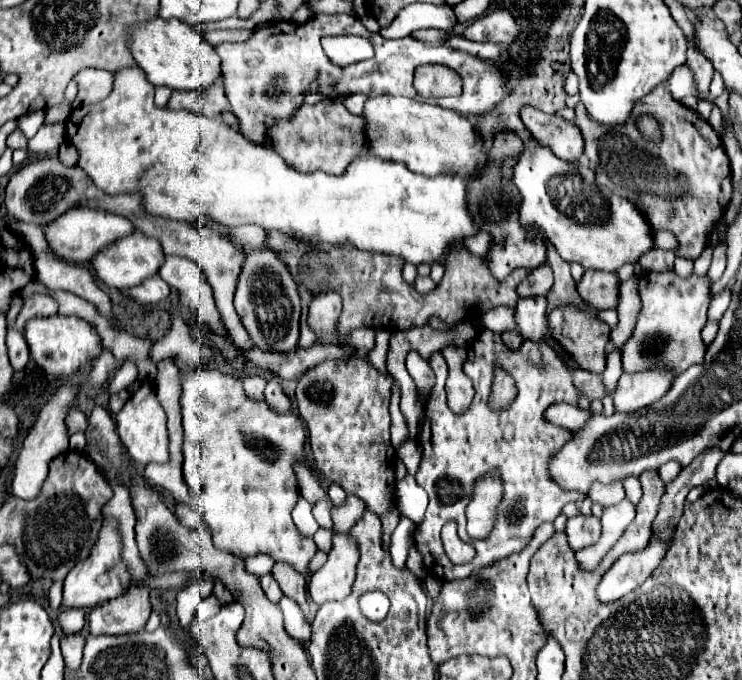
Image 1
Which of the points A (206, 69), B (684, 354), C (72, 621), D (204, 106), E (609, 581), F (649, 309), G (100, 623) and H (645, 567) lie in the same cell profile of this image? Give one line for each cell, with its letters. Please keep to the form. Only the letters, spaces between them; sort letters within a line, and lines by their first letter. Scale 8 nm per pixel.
A
B F
C
D
E H
G

